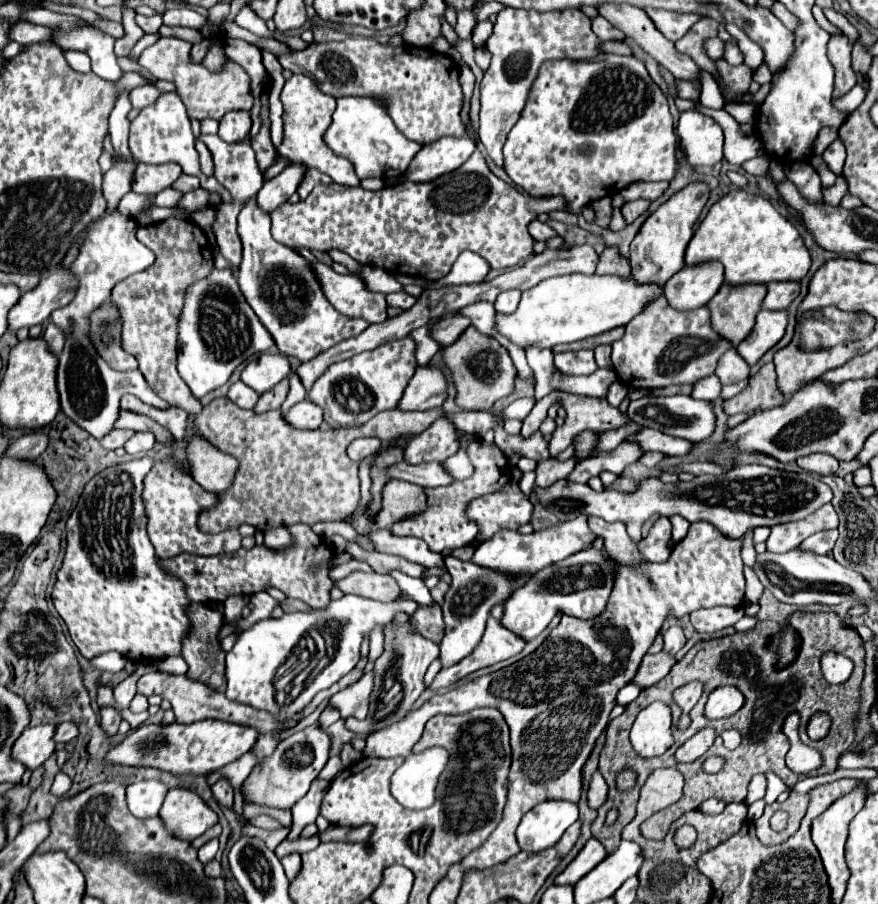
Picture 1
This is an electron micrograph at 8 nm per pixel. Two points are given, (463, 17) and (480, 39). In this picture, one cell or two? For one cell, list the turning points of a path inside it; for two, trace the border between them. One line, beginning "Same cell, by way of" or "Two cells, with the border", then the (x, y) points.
Two cells, with the border (471, 38), (473, 29), (476, 27), (478, 20)

